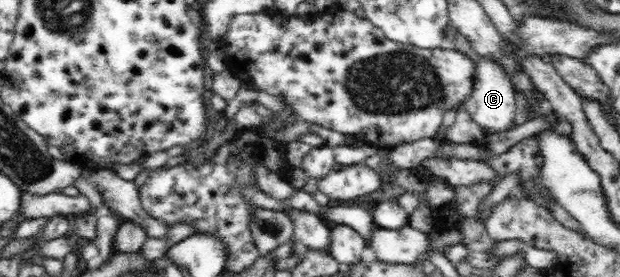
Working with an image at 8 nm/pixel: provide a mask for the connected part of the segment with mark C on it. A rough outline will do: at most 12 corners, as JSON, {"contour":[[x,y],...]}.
{"contour":[[476,59],[462,103],[481,127],[510,131],[516,93],[496,61]]}

